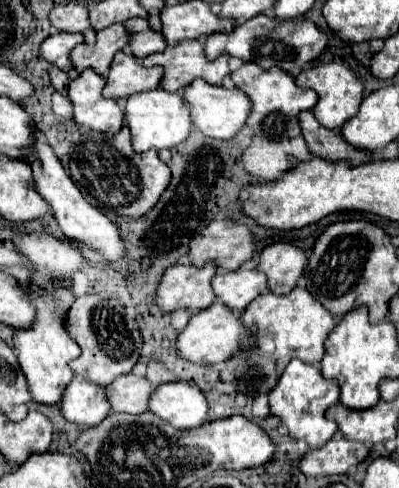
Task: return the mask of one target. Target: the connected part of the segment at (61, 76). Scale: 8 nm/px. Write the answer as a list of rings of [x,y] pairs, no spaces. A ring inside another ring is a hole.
[[[51,69],[51,83],[53,83],[53,87],[55,87],[61,95],[65,95],[65,97],[67,97],[67,85],[69,85],[73,79],[77,79],[77,77],[79,77],[79,73],[77,73],[75,69],[71,69],[71,71]]]

